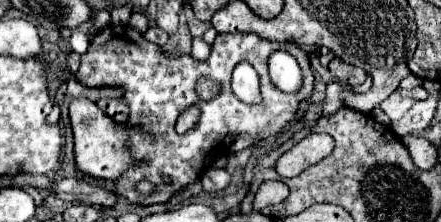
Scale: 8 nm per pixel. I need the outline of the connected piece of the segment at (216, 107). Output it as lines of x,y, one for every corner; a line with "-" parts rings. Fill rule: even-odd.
109,24
103,30
95,34
91,40
87,52
81,56
81,66
77,72
65,68
57,68
55,76
57,80
77,80
85,86
111,86
123,90
123,100
129,108
129,116
123,122
123,128
127,130
127,150
133,158
131,166
123,172
123,176
115,182
115,194
125,198
127,202
151,206
159,202
169,202
173,194
183,190
185,186
193,184
205,168
211,168
215,160
223,158
237,136
247,134
257,142
267,140
271,136
277,136
297,114
297,108
303,100
307,100
313,92
313,74
309,68
309,56
295,44
279,44
259,38
257,34
217,34
211,56
207,62
195,62
187,54
179,56
165,56
157,46
151,46
153,42
145,40
141,32
137,32
131,26
123,24
-
123,44
125,44
125,58
123,58
-
285,50
299,62
303,70
303,86
297,94
281,94
269,80
267,74
267,58
269,54
-
247,60
253,64
257,74
261,76
261,96
263,104
259,106
247,106
237,100
237,96
231,92
231,72
237,66
237,62
-
207,78
219,84
219,94
211,100
203,100
197,94
197,80
-
187,106
199,106
201,118
199,126
195,130
189,130
187,134
175,134
175,122
181,110
-
171,174
171,184
163,184
163,176
-
141,180
149,180
157,184
157,192
151,196
141,196
135,192
135,184

